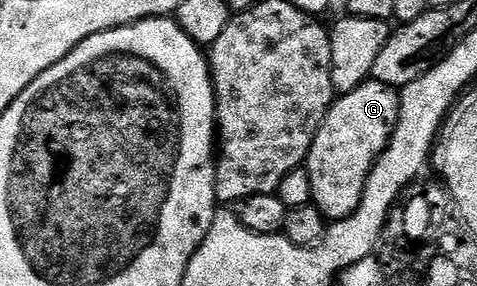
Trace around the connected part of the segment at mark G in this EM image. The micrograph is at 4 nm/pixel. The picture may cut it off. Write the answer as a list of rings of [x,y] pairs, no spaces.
[[[373,80],[335,97],[330,105],[316,140],[312,140],[304,169],[312,180],[312,204],[331,223],[351,218],[360,208],[370,173],[394,137],[401,107],[402,96],[395,87]]]

